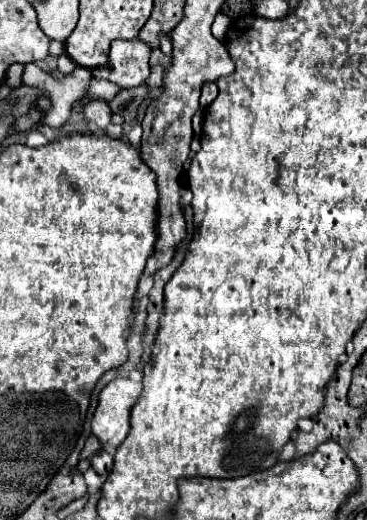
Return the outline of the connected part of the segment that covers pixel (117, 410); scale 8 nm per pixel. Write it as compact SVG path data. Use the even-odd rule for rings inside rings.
M124 377L110 381L98 399L98 407L92 417L92 433L102 447L114 455L118 445L126 439L130 429L130 409L142 393L142 383L134 383Z

